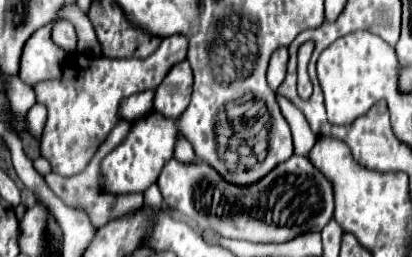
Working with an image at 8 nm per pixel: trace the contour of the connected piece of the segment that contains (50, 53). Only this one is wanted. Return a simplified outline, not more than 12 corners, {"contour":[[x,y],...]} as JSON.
{"contour":[[51,25],[35,31],[21,57],[19,79],[37,85],[61,77],[63,51]]}

